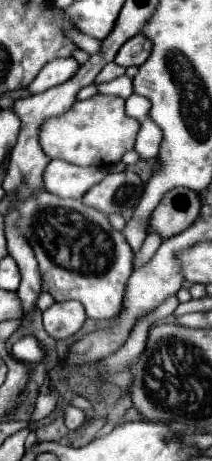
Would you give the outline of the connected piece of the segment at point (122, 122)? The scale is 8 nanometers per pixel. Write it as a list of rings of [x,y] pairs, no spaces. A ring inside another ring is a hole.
[[[98,93],[86,101],[76,101],[68,113],[48,119],[40,129],[40,143],[50,159],[110,167],[112,163],[118,163],[126,151],[132,151],[138,129],[140,125],[124,113],[122,97]]]

